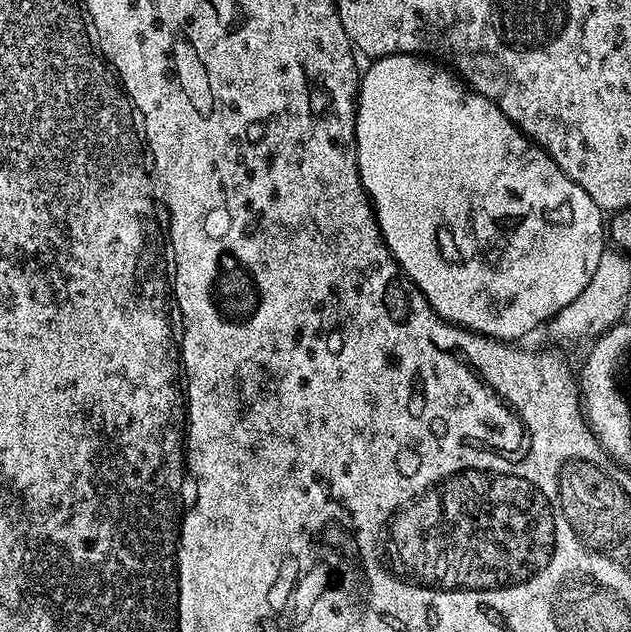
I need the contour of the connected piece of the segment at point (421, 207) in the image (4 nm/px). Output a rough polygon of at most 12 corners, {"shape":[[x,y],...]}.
{"shape":[[445,65],[358,87],[362,187],[441,318],[515,340],[604,211]]}

